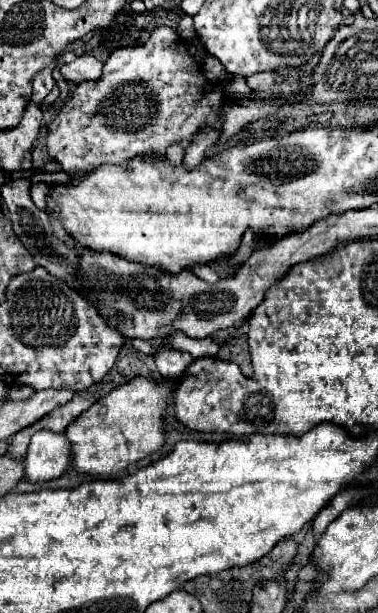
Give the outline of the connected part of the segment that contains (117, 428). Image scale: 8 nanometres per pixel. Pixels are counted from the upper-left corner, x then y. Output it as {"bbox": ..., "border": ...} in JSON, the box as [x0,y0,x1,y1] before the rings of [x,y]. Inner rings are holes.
{"bbox":[64,376,174,476],"border":[[[134,376],[96,400],[96,404],[72,420],[64,432],[72,446],[70,466],[78,474],[114,476],[156,452],[164,444],[162,416],[170,388],[174,388],[172,380],[168,384],[156,384],[148,382],[144,376]]]}

